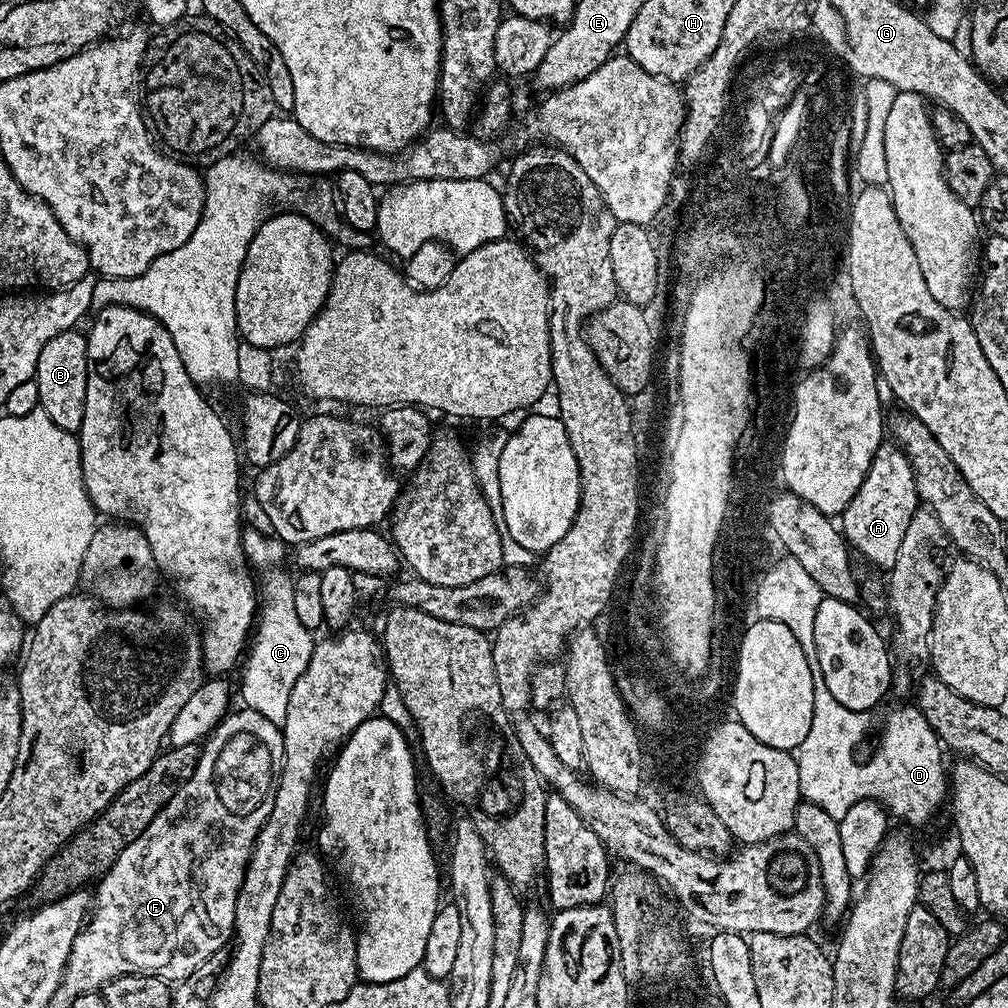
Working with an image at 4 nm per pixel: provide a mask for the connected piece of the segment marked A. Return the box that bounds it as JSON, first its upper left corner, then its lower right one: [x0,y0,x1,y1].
[842,442,917,570]

